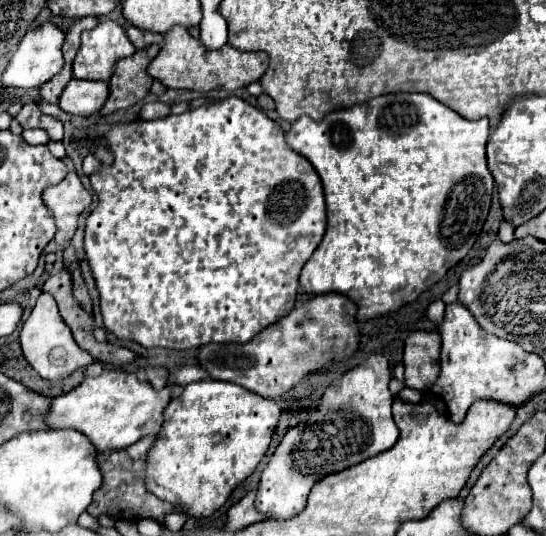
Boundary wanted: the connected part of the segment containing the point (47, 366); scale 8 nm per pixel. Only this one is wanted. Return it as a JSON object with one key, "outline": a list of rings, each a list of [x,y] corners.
{"outline":[[[43,292],[39,296],[33,312],[23,322],[23,328],[19,332],[19,344],[21,344],[21,350],[23,350],[23,354],[27,358],[27,362],[37,370],[37,374],[41,378],[47,378],[47,380],[67,378],[77,368],[93,362],[93,356],[89,352],[85,352],[85,350],[81,350],[77,346],[77,342],[73,340],[71,330],[67,328],[67,324],[59,316],[55,298],[51,298],[49,292]]]}

